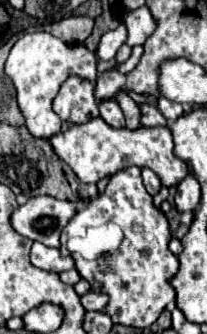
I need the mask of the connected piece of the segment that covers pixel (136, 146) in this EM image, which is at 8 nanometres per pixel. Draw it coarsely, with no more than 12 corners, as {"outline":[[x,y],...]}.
{"outline":[[98,116],[48,142],[86,184],[128,166],[166,188],[186,164],[164,126],[116,130]]}

